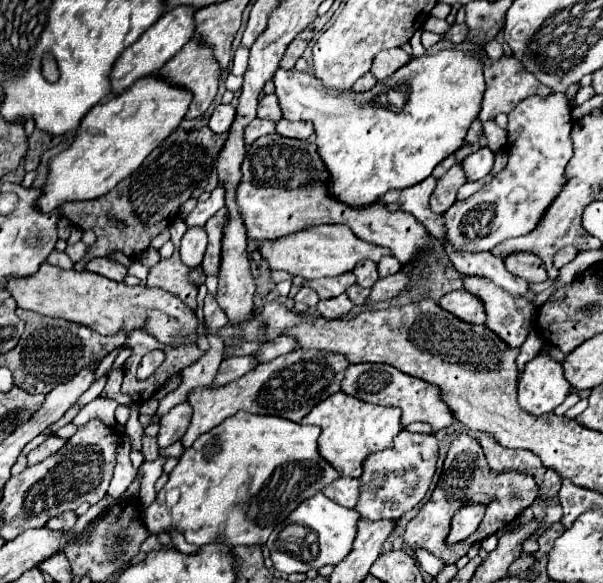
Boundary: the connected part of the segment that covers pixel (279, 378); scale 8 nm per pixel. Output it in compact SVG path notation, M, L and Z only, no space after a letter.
M301 348L283 354L271 362L263 362L259 364L259 368L247 372L239 380L233 380L225 386L195 388L187 398L187 402L193 406L193 418L181 440L185 448L189 448L197 440L197 436L221 424L225 418L239 410L251 414L271 414L293 422L301 422L303 416L311 412L311 408L315 408L319 402L341 390L339 384L343 382L347 368L349 364L345 356L339 356L335 352L315 352Z

